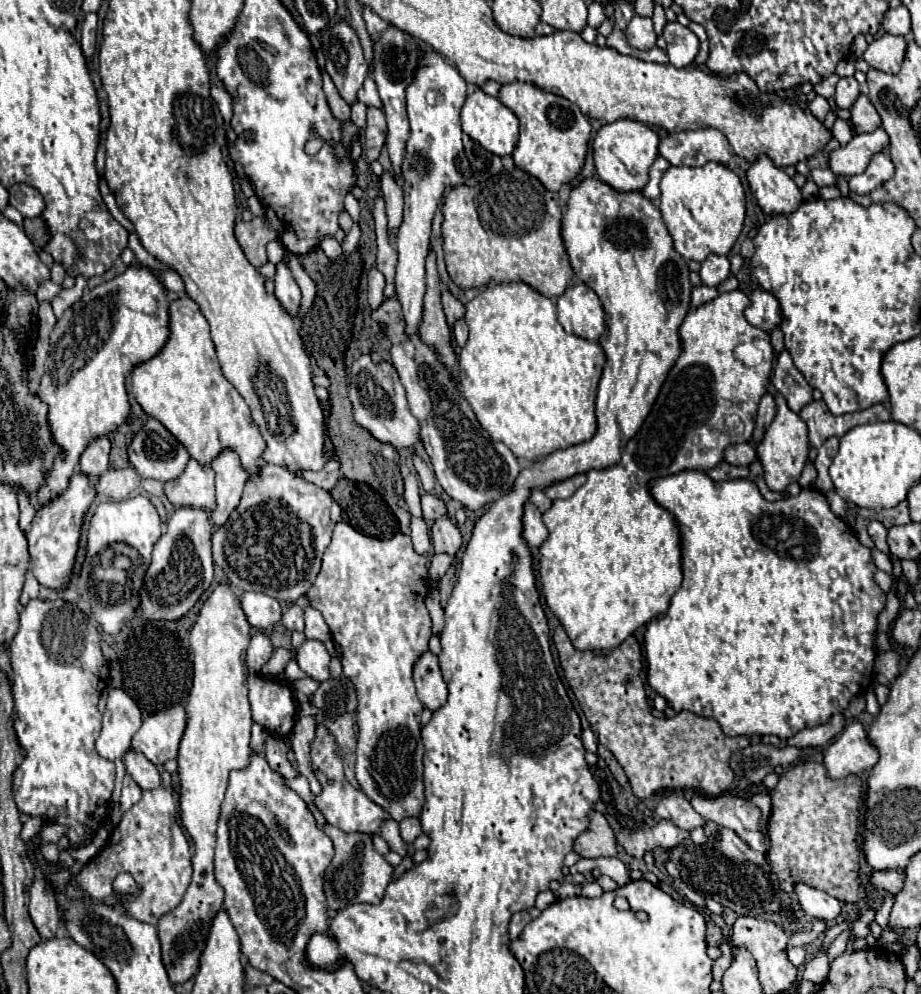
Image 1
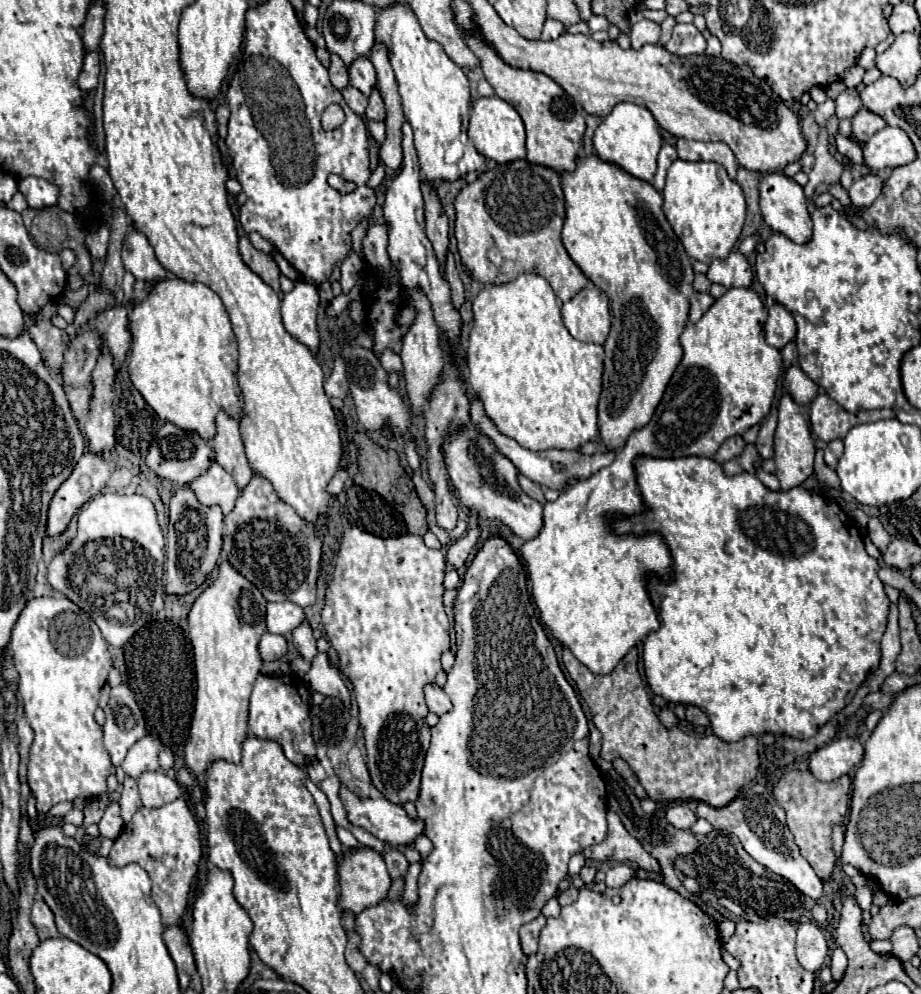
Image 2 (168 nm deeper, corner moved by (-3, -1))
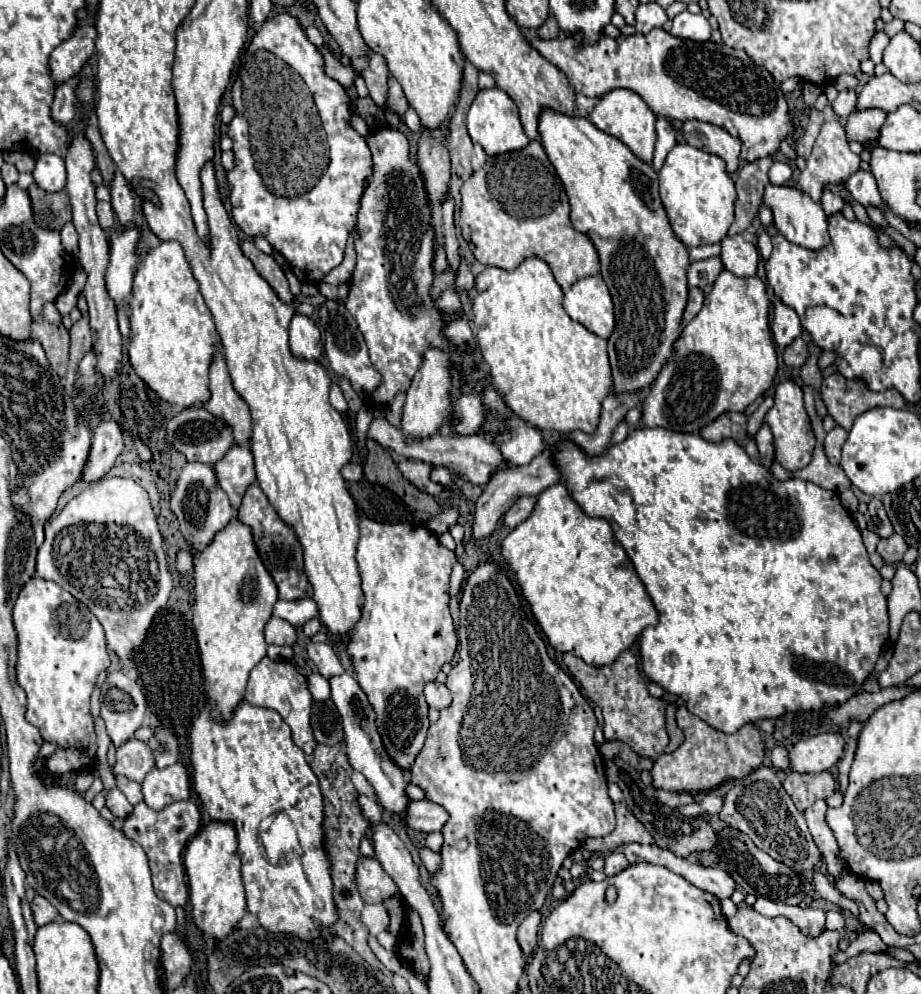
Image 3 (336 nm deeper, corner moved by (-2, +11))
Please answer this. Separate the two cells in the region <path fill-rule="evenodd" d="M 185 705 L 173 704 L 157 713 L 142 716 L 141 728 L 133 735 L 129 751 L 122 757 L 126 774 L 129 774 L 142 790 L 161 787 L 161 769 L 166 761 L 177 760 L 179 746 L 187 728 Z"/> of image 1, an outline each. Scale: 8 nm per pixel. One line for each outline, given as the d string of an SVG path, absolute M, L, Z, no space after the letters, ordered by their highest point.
M181 703L173 704L157 713L143 715L141 728L132 737L131 748L145 755L157 768L163 769L166 761L177 760L181 739L187 728L187 719L185 705Z
M129 748L122 759L127 769L126 774L129 774L142 790L157 789L162 786L161 769L149 762L145 755Z

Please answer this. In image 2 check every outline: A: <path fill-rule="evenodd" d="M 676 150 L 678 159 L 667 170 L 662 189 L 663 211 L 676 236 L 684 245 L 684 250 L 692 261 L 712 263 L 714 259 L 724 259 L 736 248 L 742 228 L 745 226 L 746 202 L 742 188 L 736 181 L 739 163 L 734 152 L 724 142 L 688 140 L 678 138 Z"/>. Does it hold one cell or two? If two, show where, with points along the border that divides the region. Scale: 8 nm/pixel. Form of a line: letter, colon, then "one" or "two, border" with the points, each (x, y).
A: two, border (678, 158), (692, 161), (715, 161), (735, 180)

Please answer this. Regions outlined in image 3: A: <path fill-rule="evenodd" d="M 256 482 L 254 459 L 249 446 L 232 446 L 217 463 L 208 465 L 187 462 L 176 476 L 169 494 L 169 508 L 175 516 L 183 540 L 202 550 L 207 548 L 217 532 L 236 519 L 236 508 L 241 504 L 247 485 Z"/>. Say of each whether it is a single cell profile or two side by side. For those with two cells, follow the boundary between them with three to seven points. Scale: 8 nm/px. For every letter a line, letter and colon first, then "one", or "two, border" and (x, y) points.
A: two, border (212, 465), (211, 471), (214, 474), (215, 481), (227, 496), (230, 505), (235, 509)

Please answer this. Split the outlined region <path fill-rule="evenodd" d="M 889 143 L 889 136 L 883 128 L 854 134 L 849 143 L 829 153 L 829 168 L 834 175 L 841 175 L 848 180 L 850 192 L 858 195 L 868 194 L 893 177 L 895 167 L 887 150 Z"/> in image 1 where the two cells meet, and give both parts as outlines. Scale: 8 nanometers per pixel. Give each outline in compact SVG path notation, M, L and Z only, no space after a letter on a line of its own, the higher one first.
M883 128L869 133L854 134L849 143L829 153L831 172L845 179L860 175L875 153L886 150L890 141Z
M888 150L879 151L873 155L865 171L862 171L860 175L847 178L850 192L858 195L868 194L885 181L889 181L894 171L895 167Z

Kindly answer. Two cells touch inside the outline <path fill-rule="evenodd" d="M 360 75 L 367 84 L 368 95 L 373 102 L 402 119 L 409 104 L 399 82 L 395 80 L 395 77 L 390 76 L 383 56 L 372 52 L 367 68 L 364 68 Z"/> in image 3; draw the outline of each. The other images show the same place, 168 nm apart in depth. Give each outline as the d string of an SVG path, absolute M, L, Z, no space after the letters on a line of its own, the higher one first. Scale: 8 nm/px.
M371 53L369 56L367 68L360 74L367 84L368 95L379 107L384 107L388 93L388 78L390 72L387 69L387 63L383 56Z
M389 76L388 78L387 100L383 108L393 112L393 114L397 115L400 119L402 119L408 110L407 108L409 108L405 93L403 89L401 89L399 82L397 82L393 76Z

